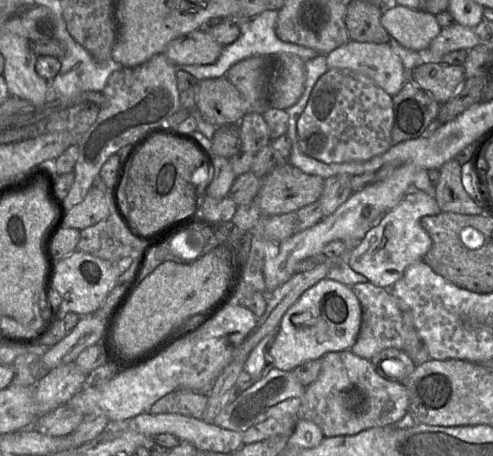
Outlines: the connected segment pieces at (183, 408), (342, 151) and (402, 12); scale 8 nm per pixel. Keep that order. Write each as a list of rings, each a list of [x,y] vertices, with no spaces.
[[[175,390],[156,401],[149,409],[148,413],[180,414],[202,419],[207,403],[207,394],[190,390]]]
[[[333,68],[318,79],[297,121],[298,144],[306,156],[324,163],[367,161],[390,149],[393,123],[392,96],[363,74]]]
[[[401,5],[383,9],[381,24],[391,38],[416,52],[426,50],[442,30],[435,15]]]

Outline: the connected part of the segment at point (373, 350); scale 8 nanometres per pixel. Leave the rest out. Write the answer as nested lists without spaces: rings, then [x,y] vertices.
[[[370,282],[355,284],[350,288],[358,298],[362,310],[360,330],[350,349],[353,354],[370,361],[380,351],[396,348],[404,351],[416,366],[430,359],[412,323],[411,316],[402,313],[398,300],[391,294],[390,290],[377,287]]]

